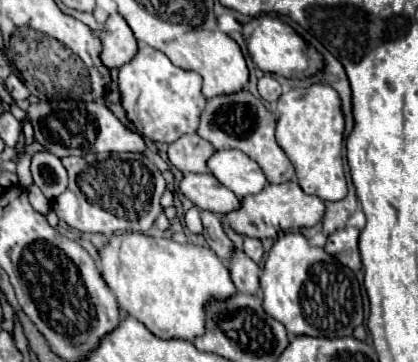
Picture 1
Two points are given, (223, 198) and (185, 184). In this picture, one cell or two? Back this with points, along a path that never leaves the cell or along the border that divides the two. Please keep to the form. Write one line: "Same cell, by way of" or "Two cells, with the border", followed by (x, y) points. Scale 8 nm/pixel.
Same cell, by way of (200, 184)

